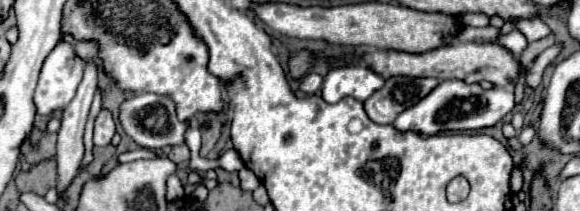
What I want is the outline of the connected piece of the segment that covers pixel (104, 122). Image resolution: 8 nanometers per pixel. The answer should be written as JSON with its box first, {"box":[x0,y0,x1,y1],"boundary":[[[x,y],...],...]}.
{"box":[93,109,115,145],"boundary":[[[101,109],[101,113],[95,119],[95,135],[93,135],[93,143],[95,145],[109,145],[111,137],[115,133],[115,121],[109,109]]]}

